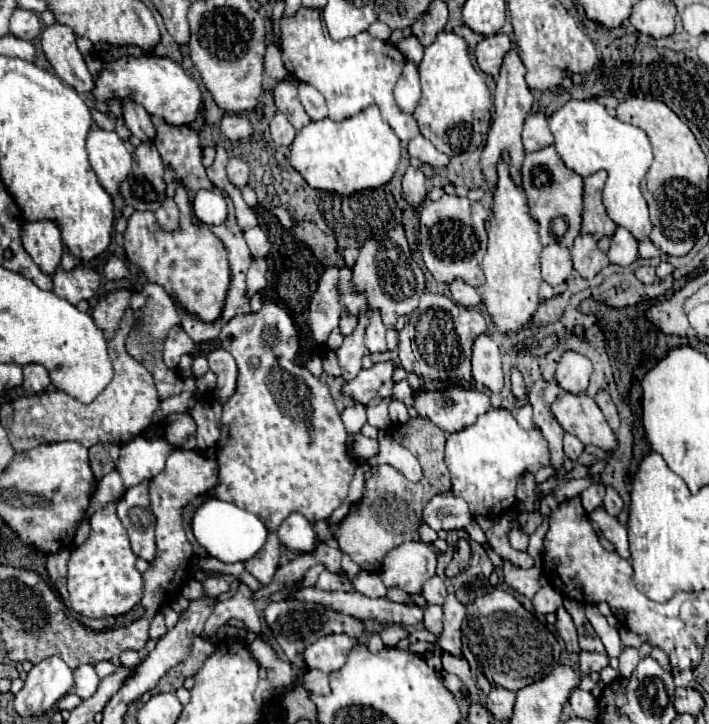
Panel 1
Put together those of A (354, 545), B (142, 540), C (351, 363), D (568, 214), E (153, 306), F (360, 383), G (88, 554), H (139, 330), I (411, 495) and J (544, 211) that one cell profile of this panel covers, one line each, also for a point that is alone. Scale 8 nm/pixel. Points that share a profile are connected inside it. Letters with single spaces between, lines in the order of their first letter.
A I
B
C
D J
E H
F
G

